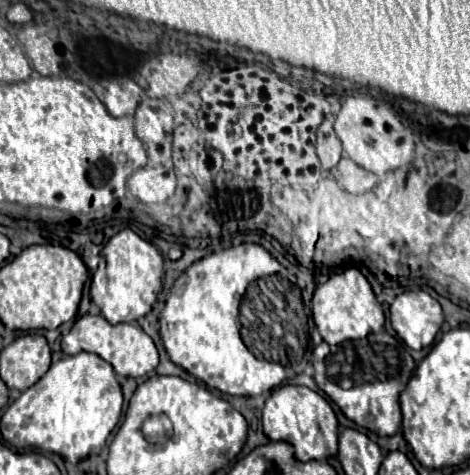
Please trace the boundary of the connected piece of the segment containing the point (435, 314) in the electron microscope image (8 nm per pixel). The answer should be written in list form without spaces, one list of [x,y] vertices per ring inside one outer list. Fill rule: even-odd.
[[[404,291],[390,305],[390,321],[410,349],[432,345],[444,315],[440,303],[426,291]]]

